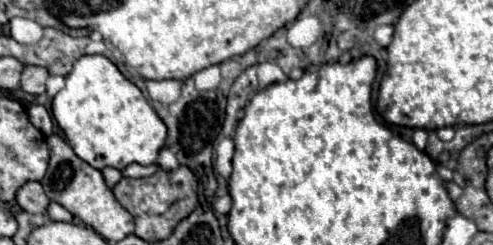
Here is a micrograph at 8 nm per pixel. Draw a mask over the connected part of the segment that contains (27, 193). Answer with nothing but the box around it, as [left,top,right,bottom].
[16,182,50,216]

